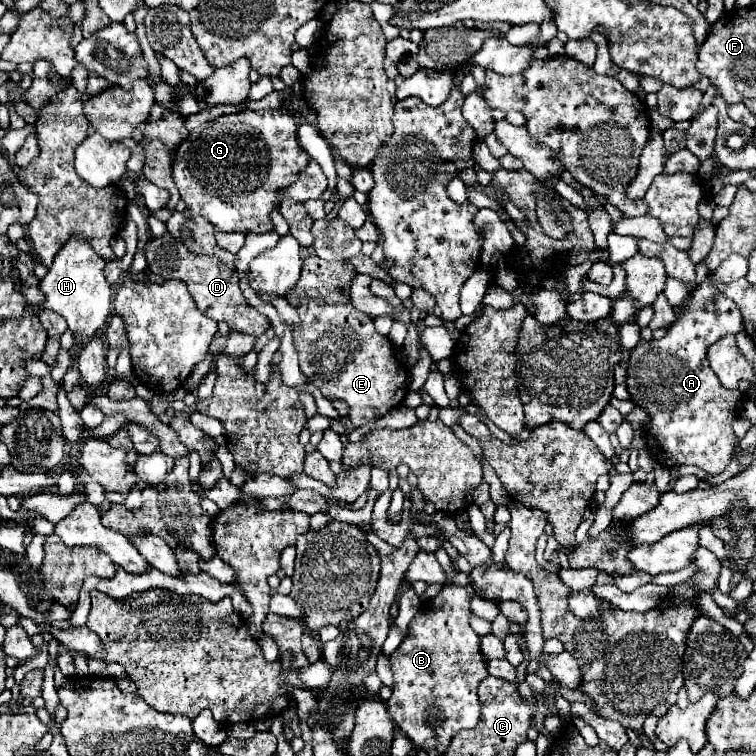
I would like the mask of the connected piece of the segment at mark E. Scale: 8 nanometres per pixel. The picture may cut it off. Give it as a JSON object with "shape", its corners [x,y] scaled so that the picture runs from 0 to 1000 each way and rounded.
{"shape":[[[410,337],[399,348],[399,366],[394,377],[384,382],[376,393],[397,419],[397,433],[389,435],[389,459],[397,472],[397,488],[407,499],[413,509],[421,509],[426,520],[437,528],[452,528],[463,536],[460,554],[468,565],[479,565],[487,557],[508,552],[516,541],[526,538],[537,522],[540,512],[540,485],[534,485],[521,467],[521,456],[513,446],[503,443],[495,435],[495,425],[489,417],[474,411],[463,398],[463,374],[466,374],[466,353],[458,353],[455,345],[429,345],[418,337]]]}

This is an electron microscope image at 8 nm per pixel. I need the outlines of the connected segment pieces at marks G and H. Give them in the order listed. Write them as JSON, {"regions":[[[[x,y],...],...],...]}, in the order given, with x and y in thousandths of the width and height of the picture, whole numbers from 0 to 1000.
{"regions":[[[[378,144],[323,147],[312,152],[296,152],[286,160],[265,165],[262,171],[254,171],[249,184],[241,187],[233,200],[228,234],[238,250],[246,276],[275,290],[288,306],[357,308],[362,306],[357,282],[373,269],[370,253],[394,237],[407,213],[410,205],[394,192],[394,163]]],[[[95,308],[93,319],[87,319],[87,324],[71,340],[71,351],[66,353],[63,364],[53,372],[53,382],[61,390],[56,406],[79,414],[87,422],[90,435],[95,435],[101,443],[101,456],[119,451],[119,446],[124,446],[140,430],[140,422],[148,414],[148,382],[135,361],[138,351],[140,343],[124,335],[122,324],[108,311]]]]}

